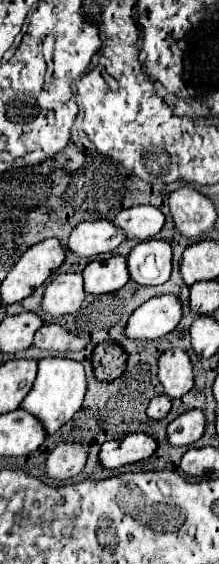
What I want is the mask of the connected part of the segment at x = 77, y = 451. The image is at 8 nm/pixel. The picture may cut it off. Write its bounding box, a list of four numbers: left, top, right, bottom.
[44,443,86,481]

